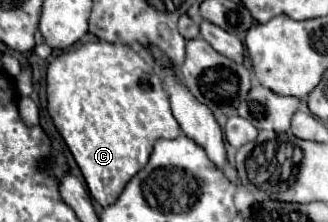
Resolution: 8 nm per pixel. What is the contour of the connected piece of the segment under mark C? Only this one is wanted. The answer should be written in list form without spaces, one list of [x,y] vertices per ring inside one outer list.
[[[86,42],[56,56],[46,76],[48,114],[72,152],[92,198],[110,206],[126,182],[146,166],[158,138],[182,134],[152,62],[126,44]]]

